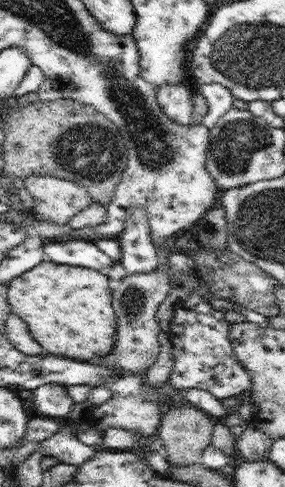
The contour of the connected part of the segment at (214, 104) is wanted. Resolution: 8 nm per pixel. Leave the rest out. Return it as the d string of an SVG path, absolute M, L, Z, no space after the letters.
M219 83L202 84L200 92L208 103L208 112L199 123L210 130L233 106L235 97L230 88Z

